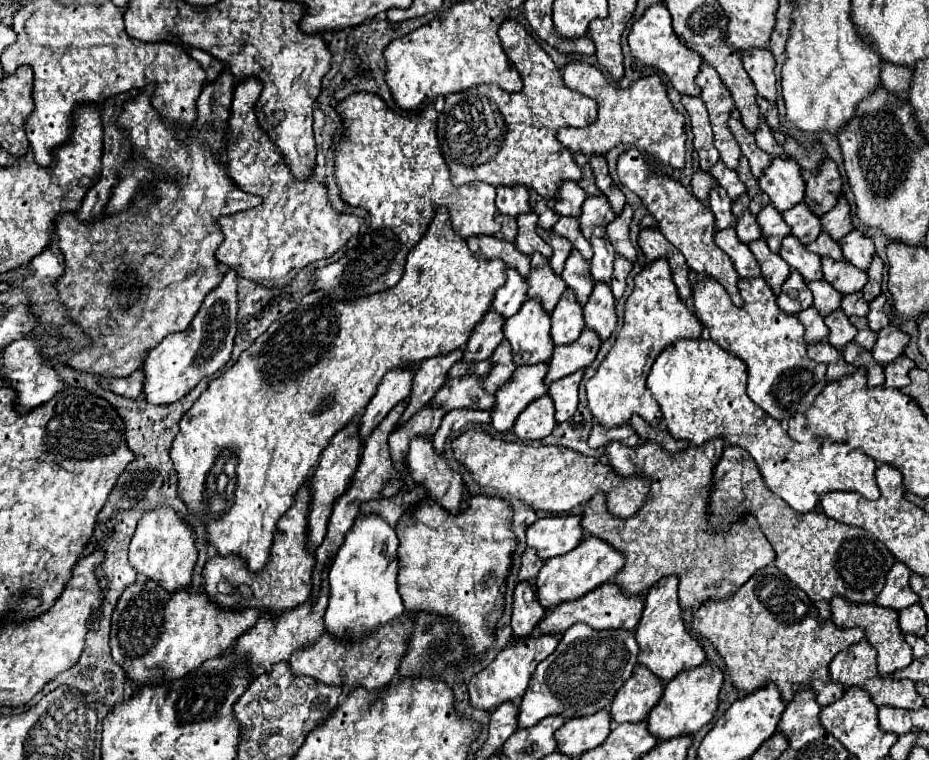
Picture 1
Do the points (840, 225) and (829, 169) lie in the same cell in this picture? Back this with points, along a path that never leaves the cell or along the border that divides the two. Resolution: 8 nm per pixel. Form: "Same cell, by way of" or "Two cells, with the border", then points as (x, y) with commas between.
Two cells, with the border (820, 218), (825, 216), (826, 212), (833, 210), (838, 203), (838, 198), (843, 195)

